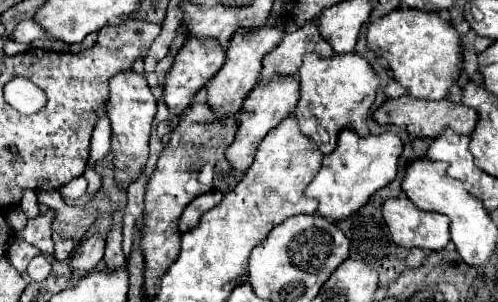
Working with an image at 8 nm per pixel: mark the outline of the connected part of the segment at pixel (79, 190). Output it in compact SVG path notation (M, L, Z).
M79 176L79 178L71 180L71 182L67 182L67 186L59 188L61 196L65 196L65 198L79 198L85 190L87 190L87 180L83 176Z

